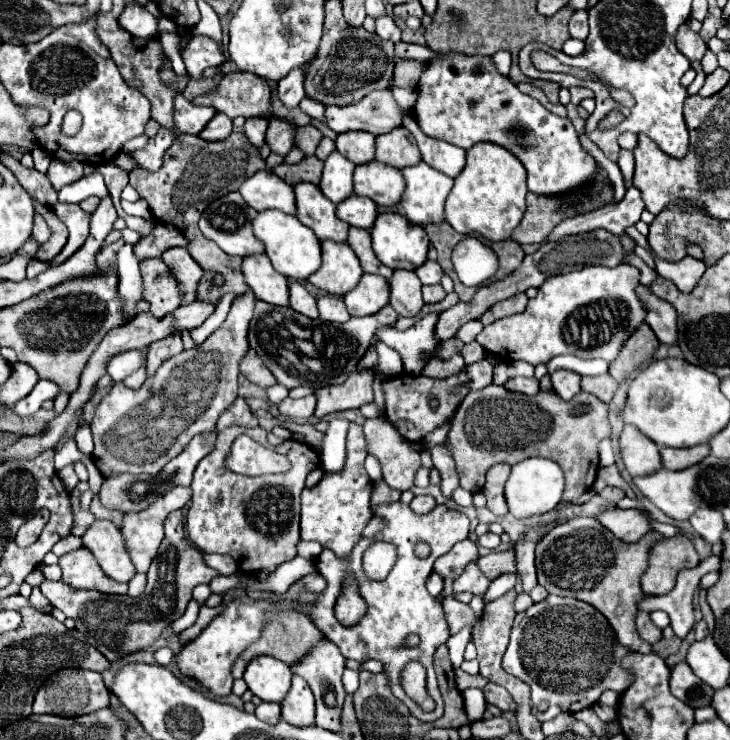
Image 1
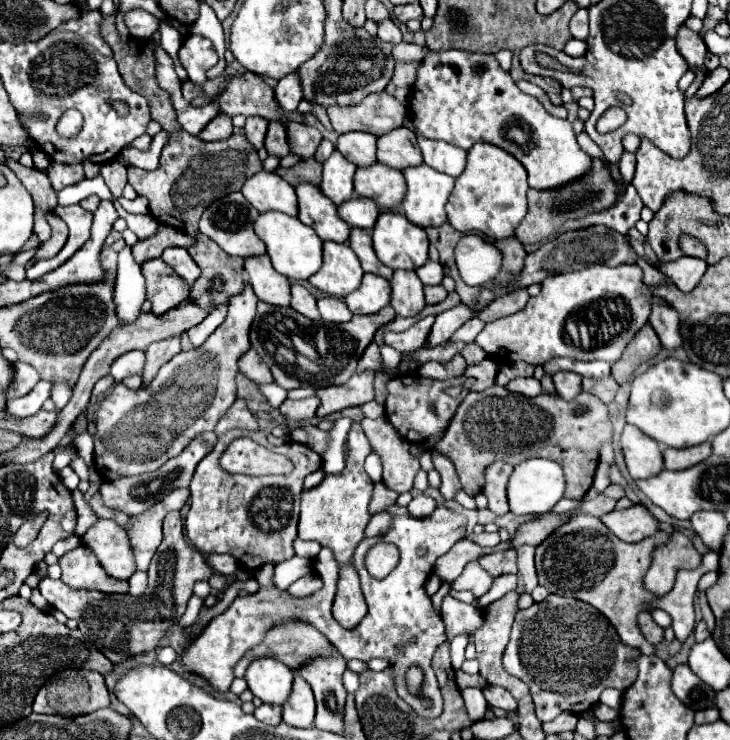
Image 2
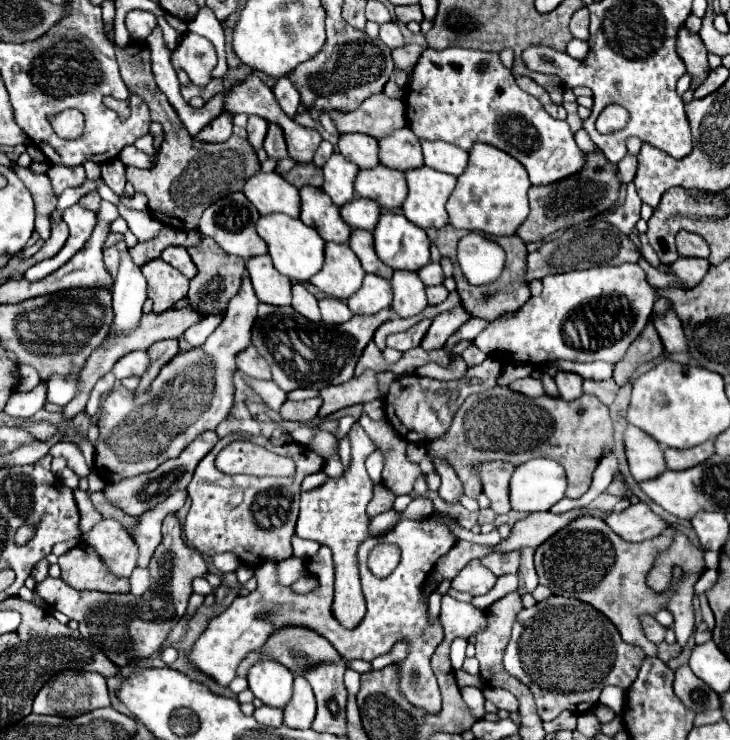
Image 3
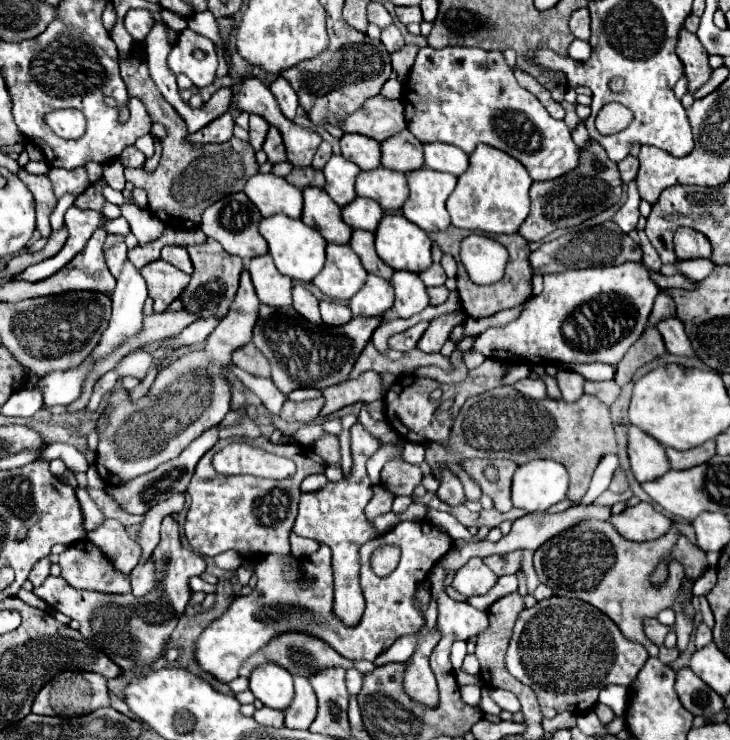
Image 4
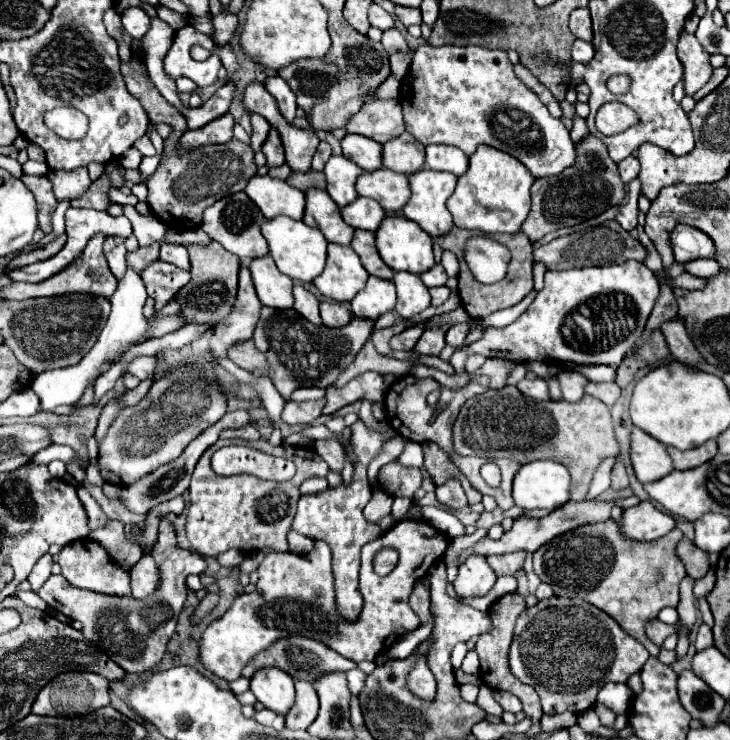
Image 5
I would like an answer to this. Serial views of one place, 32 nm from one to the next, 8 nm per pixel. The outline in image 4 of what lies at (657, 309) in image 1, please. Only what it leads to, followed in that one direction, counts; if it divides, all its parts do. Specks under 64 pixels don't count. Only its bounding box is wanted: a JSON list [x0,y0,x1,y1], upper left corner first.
[656,318,696,358]

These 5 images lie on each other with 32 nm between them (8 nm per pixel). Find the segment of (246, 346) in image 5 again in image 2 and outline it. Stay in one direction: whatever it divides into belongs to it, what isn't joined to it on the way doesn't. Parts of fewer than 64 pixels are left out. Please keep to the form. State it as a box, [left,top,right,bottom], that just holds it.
[238,348,272,382]

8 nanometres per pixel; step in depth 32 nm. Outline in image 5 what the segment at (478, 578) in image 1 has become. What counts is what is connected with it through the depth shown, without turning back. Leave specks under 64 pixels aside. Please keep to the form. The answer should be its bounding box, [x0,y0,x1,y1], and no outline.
[452,554,496,598]

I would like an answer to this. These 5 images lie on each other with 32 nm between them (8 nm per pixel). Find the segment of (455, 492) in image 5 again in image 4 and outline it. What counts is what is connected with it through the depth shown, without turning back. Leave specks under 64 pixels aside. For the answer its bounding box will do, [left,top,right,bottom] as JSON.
[438,472,466,506]

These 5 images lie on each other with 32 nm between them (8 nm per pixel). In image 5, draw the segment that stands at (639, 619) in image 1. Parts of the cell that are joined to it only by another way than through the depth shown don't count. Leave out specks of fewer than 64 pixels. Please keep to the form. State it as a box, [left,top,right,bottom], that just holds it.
[646,620,676,646]

